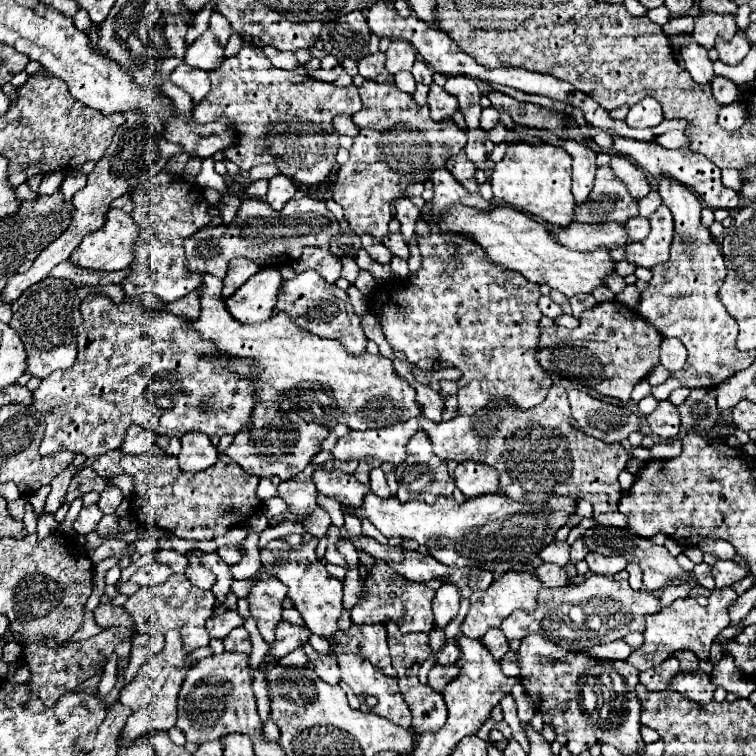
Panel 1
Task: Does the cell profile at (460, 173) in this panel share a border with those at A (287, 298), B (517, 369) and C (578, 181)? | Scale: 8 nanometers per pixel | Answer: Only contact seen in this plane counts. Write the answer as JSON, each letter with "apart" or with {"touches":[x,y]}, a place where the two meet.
{"A":"apart","B":{"touches":[459,181]},"C":"apart"}

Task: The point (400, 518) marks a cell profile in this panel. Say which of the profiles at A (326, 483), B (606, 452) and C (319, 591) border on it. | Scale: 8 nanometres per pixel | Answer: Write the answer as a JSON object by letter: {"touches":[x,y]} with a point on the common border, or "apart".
{"A":{"touches":[360,505]},"B":{"touches":[533,500]},"C":"apart"}

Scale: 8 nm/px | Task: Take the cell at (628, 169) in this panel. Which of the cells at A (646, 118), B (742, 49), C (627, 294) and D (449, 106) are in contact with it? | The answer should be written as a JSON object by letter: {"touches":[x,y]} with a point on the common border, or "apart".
{"A":"apart","B":"apart","C":"apart","D":"apart"}

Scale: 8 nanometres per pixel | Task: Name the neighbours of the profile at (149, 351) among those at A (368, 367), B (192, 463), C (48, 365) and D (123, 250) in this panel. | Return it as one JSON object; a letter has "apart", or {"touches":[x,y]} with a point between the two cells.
{"A":{"touches":[216,362]},"B":{"touches":[197,431]},"C":{"touches":[76,345]},"D":"apart"}

